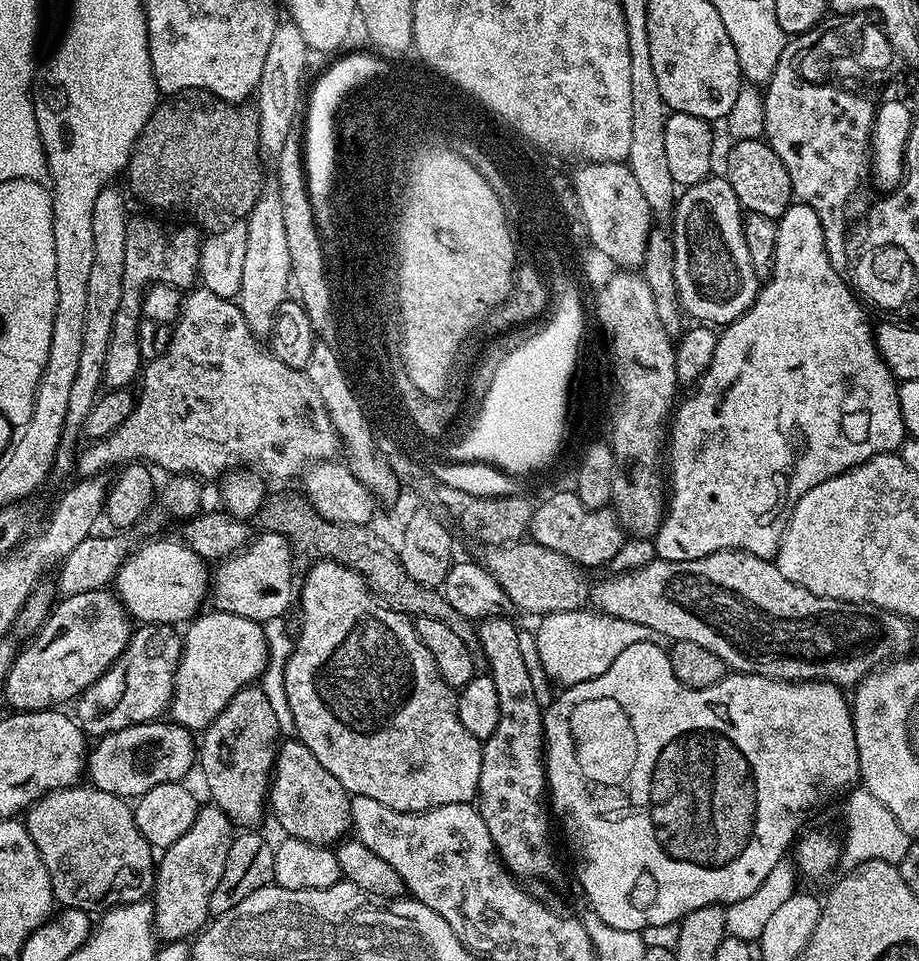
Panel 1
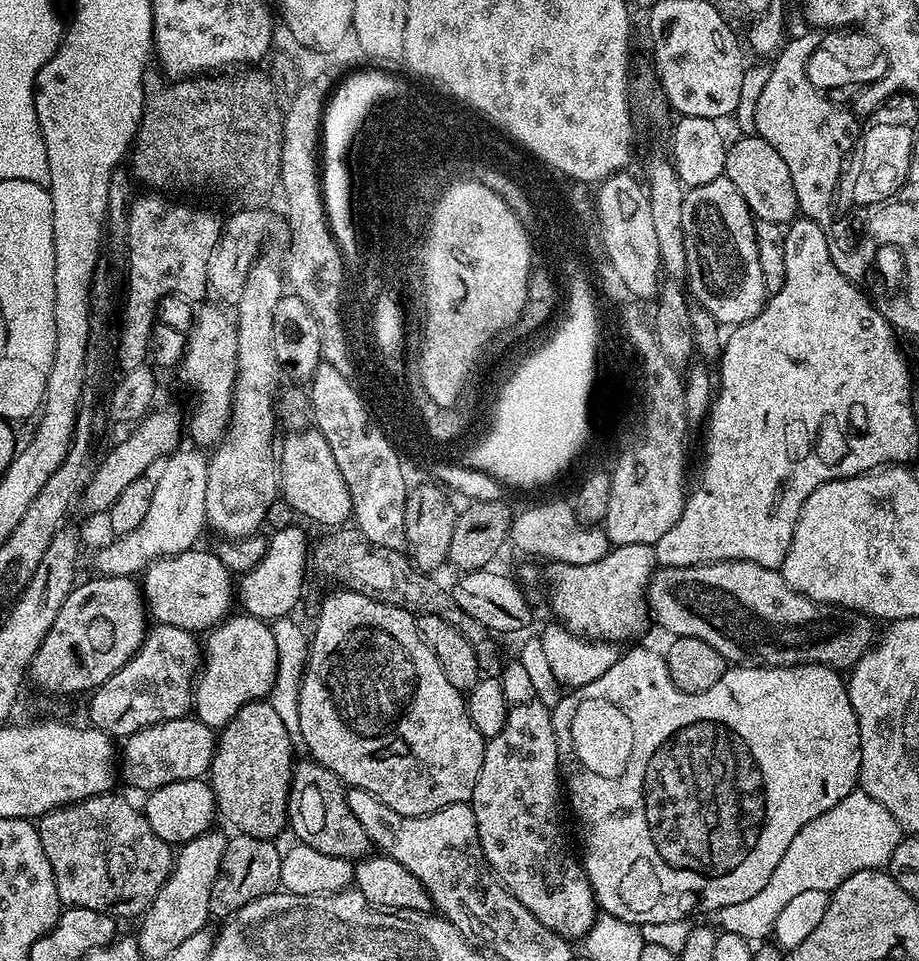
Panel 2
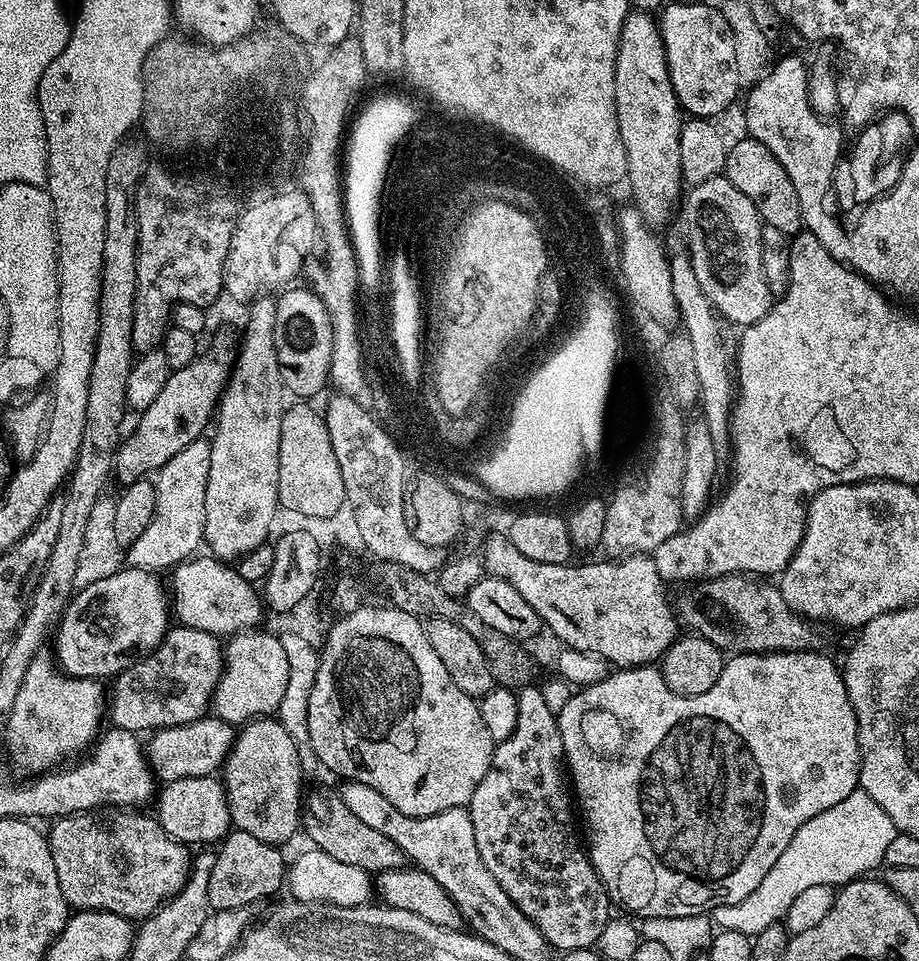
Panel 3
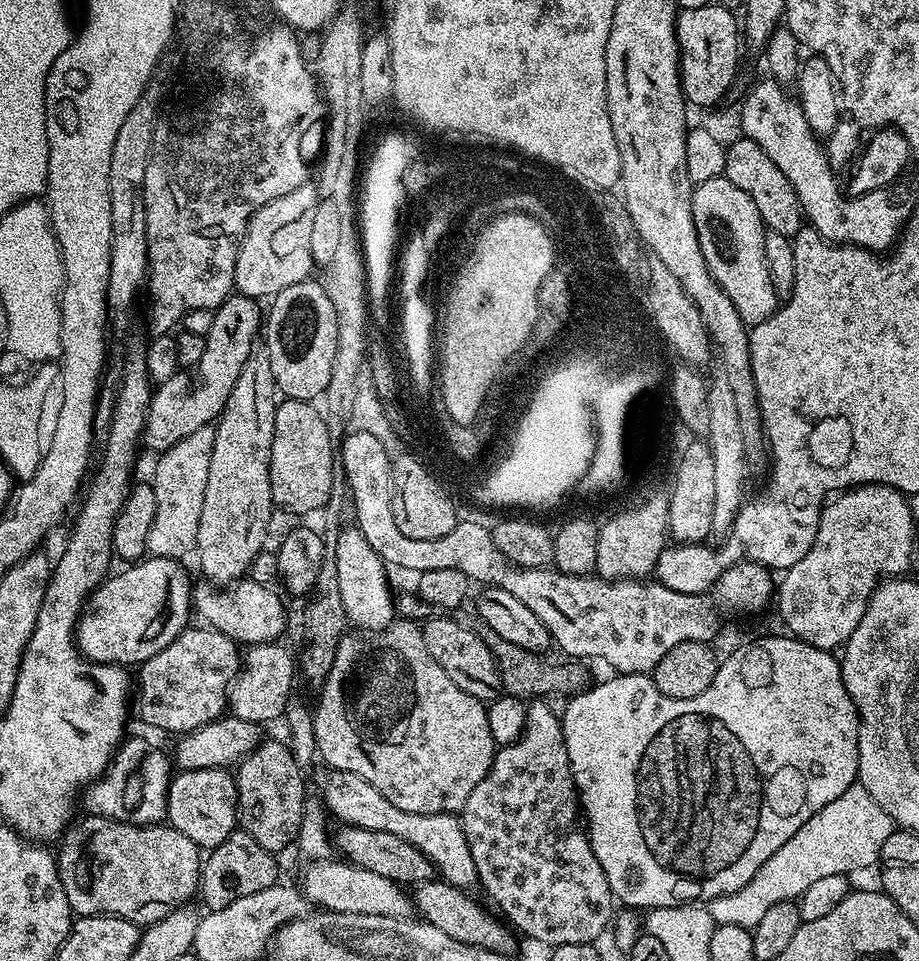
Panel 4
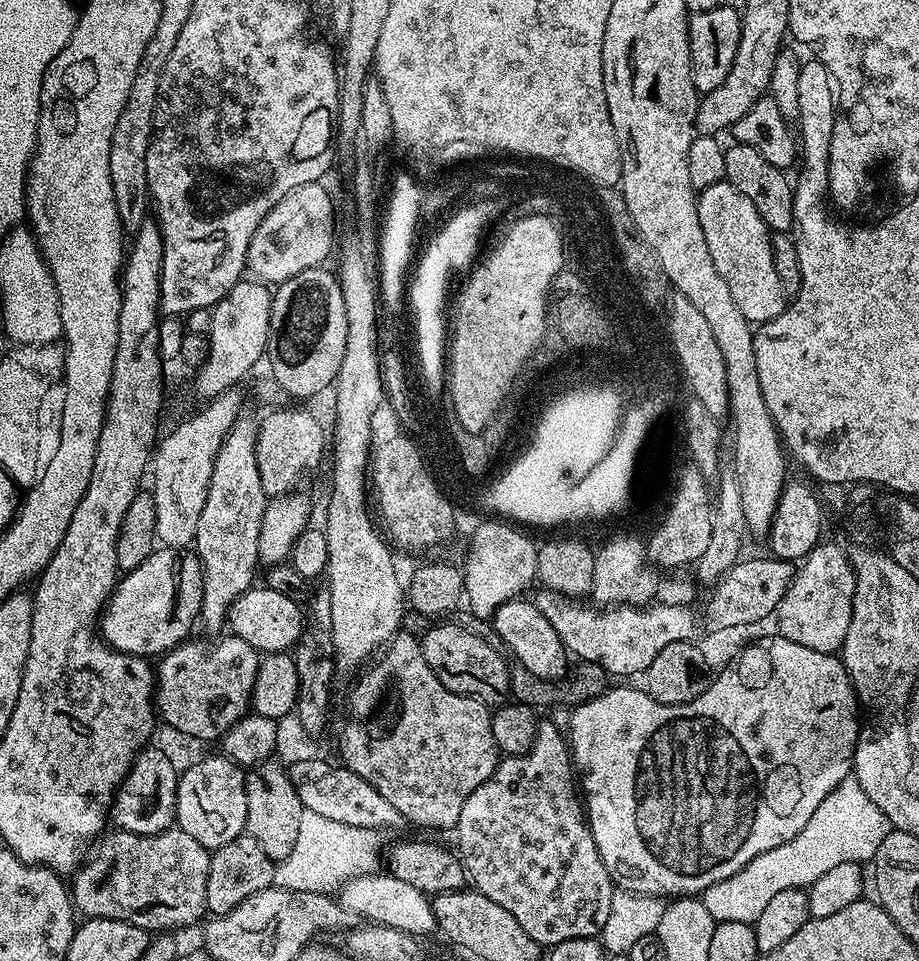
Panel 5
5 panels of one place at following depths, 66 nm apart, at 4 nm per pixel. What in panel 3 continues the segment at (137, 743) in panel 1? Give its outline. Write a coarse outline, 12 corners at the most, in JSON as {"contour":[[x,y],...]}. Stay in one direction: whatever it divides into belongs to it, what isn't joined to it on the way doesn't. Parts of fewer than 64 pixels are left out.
{"contour":[[214,714],[151,733],[157,781],[219,773],[237,729]]}

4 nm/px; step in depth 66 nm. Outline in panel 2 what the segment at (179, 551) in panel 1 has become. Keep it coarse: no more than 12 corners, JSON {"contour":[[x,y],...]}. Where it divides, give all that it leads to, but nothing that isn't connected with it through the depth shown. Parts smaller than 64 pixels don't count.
{"contour":[[215,551],[142,573],[155,623],[204,634],[233,611],[233,573]]}

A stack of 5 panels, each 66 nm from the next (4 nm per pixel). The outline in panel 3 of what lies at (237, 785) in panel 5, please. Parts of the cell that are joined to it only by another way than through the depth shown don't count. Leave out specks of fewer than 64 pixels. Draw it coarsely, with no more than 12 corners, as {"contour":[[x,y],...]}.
{"contour":[[215,775],[159,789],[154,819],[185,846],[212,846],[230,831]]}

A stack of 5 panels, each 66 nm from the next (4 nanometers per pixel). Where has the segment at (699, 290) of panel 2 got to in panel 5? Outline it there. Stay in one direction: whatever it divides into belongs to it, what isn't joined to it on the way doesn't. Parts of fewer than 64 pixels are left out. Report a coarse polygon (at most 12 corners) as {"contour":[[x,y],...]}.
{"contour":[[723,179],[699,189],[698,222],[738,310],[756,326],[786,295],[773,233]]}

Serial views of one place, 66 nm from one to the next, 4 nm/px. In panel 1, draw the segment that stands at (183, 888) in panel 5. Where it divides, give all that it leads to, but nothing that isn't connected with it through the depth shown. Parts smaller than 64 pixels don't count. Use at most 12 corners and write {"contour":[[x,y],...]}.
{"contour":[[59,788],[22,823],[61,909],[153,891],[125,797]]}

